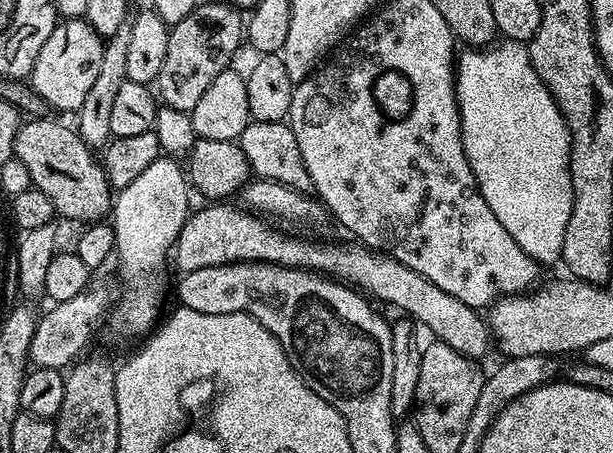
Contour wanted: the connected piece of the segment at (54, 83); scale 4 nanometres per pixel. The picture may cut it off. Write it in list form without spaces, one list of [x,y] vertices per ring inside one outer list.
[[[69,18],[60,21],[53,28],[49,40],[41,48],[35,66],[29,75],[29,85],[43,97],[44,103],[55,110],[71,110],[78,112],[93,80],[97,80],[97,72],[101,72],[101,56],[104,39],[82,18]]]

